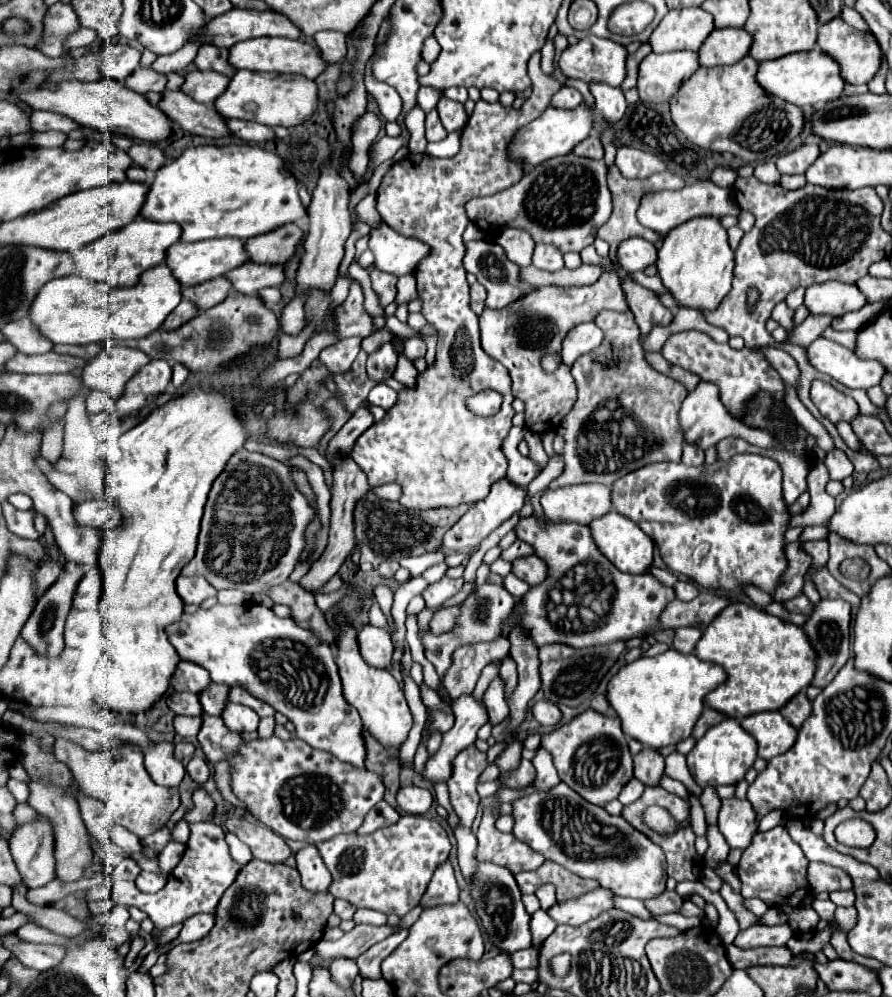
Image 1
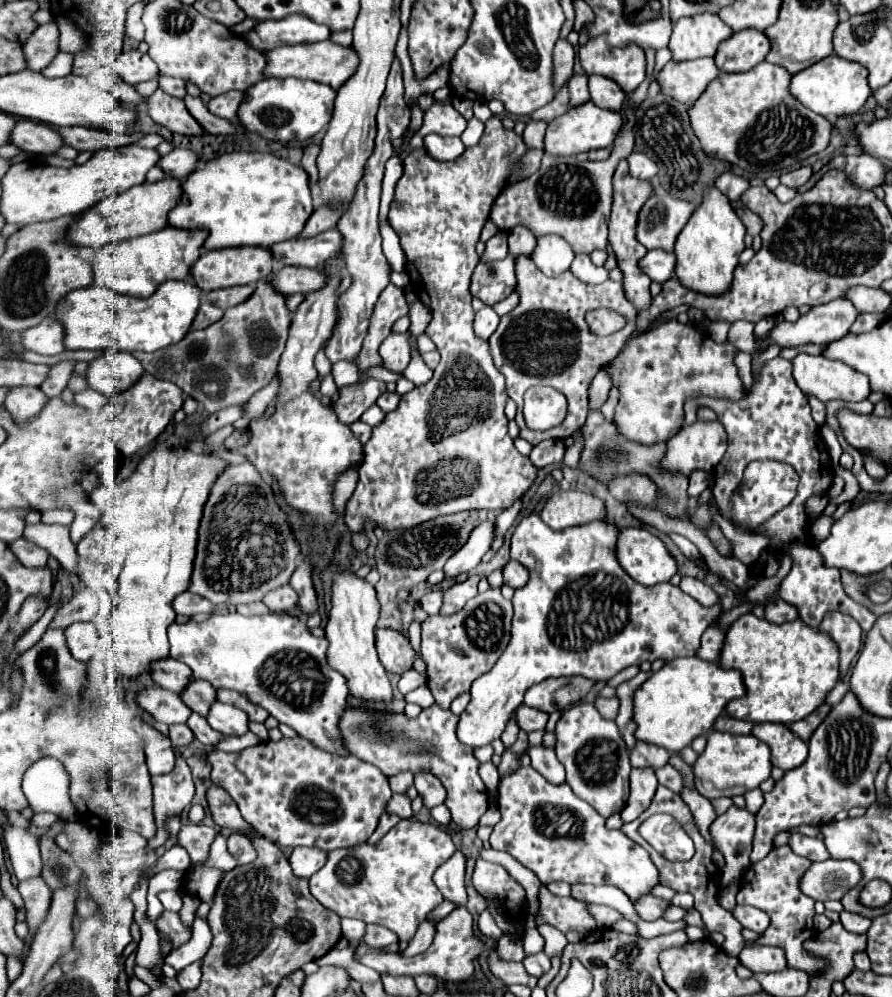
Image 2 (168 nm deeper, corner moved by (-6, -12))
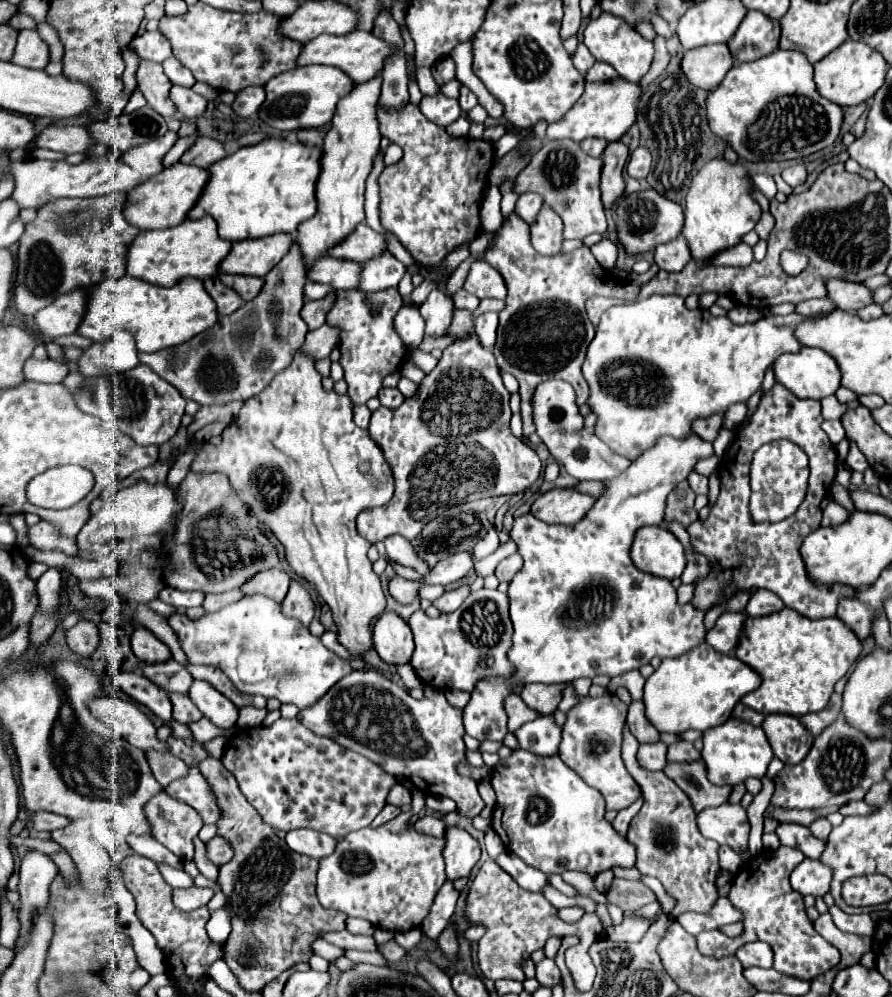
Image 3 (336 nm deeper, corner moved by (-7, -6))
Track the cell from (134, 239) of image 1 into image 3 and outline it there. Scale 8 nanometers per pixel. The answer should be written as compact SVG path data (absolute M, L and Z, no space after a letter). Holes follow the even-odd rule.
M212 217L184 219L180 225L170 229L140 233L128 249L126 273L160 287L172 287L184 277L206 279L218 275L218 267L222 259L230 253L230 249L232 243L220 239L216 231L216 221Z

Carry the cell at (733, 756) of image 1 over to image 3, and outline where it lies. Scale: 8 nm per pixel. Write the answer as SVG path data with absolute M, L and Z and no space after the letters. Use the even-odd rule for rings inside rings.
M730 717L726 723L704 731L704 749L702 759L708 767L708 779L716 785L738 785L744 783L748 777L764 777L768 763L772 761L774 753L766 739L762 727L754 727L744 723L742 719Z

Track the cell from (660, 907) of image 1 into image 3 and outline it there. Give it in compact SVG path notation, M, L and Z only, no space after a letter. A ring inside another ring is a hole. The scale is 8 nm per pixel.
M614 877L610 891L606 893L606 901L620 907L622 911L636 911L652 901L656 901L656 895L640 881L628 881L628 879L618 879Z

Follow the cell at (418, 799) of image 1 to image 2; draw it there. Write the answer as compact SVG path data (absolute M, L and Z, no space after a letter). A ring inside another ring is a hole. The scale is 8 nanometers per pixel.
M393 795L391 801L387 803L387 813L397 813L401 819L413 817L411 809L411 799L407 795Z

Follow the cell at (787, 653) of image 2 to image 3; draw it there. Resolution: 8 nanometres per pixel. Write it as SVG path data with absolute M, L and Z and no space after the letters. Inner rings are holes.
M782 609L766 617L748 617L736 647L736 657L762 677L762 685L742 697L742 703L758 713L788 713L802 717L828 705L834 685L862 653L862 641L838 617L810 621L794 609Z

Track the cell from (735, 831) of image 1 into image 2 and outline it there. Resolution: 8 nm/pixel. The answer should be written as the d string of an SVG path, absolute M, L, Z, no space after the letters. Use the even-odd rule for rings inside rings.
M731 805L723 815L719 815L711 825L711 835L715 847L725 857L725 867L721 869L721 883L727 885L743 875L743 863L749 861L751 841L755 831L755 815L747 809Z

